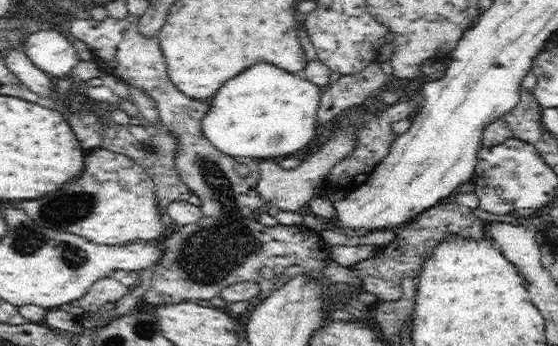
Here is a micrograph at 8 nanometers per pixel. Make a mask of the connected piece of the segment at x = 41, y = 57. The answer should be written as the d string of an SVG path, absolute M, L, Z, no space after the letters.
M53 27L30 35L24 43L24 53L38 69L61 78L69 75L80 61L69 39Z

